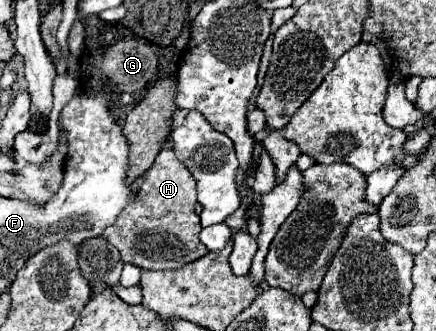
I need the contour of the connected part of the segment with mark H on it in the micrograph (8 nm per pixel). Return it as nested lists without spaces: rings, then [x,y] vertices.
[[[162,149],[154,165],[136,183],[138,197],[130,203],[110,225],[102,237],[108,239],[122,255],[124,263],[142,269],[180,269],[204,253],[206,245],[200,241],[200,217],[196,215],[196,181],[192,173],[176,159],[172,149]]]

